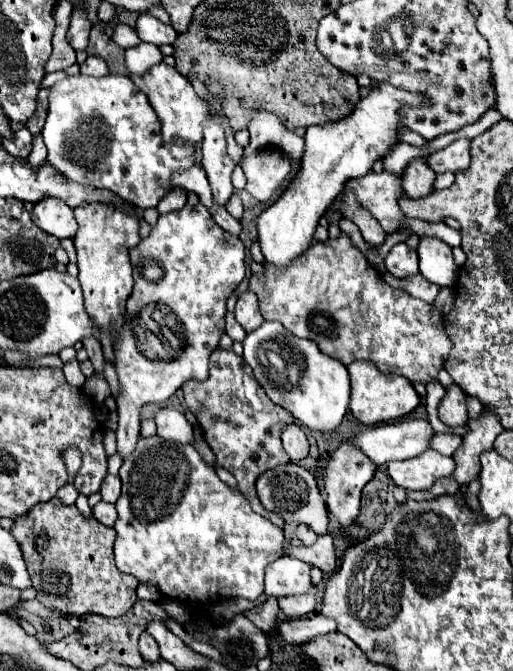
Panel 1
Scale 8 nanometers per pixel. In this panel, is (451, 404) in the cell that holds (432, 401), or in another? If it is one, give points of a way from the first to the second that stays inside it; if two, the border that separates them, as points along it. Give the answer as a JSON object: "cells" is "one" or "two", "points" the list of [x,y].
{"cells":"two","points":[[446,389],[445,397],[439,404],[439,418],[441,422],[451,428],[467,425]]}

